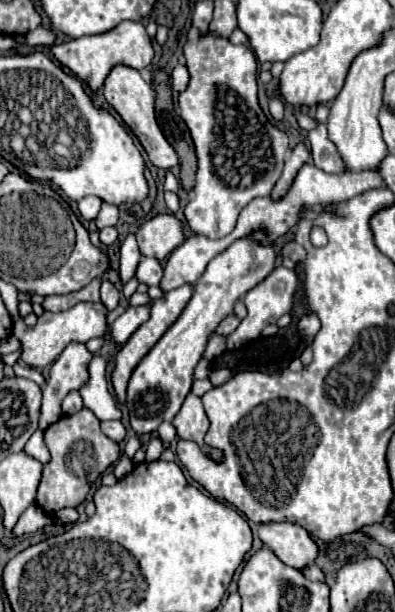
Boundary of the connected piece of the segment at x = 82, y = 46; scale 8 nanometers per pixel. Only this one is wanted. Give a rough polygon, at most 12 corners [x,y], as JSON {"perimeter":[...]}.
{"perimeter":[[141,22],[51,44],[93,94],[115,66],[143,70],[153,46]]}

